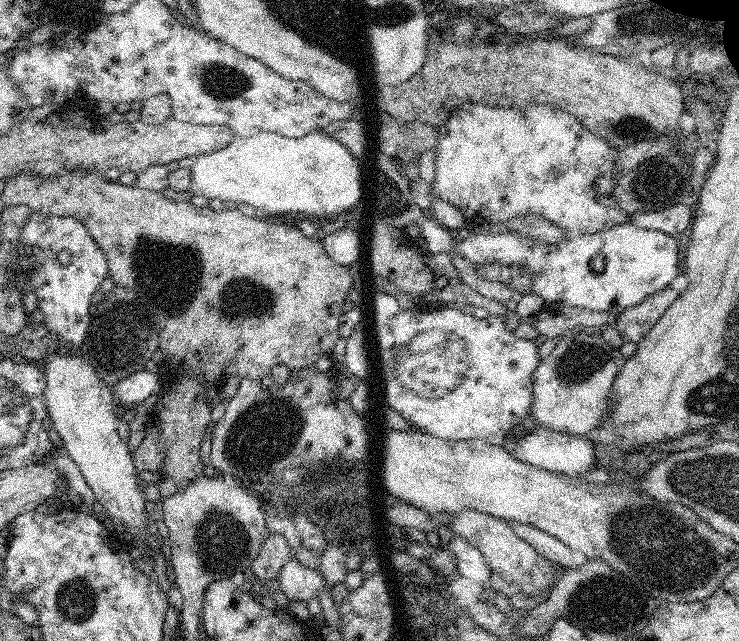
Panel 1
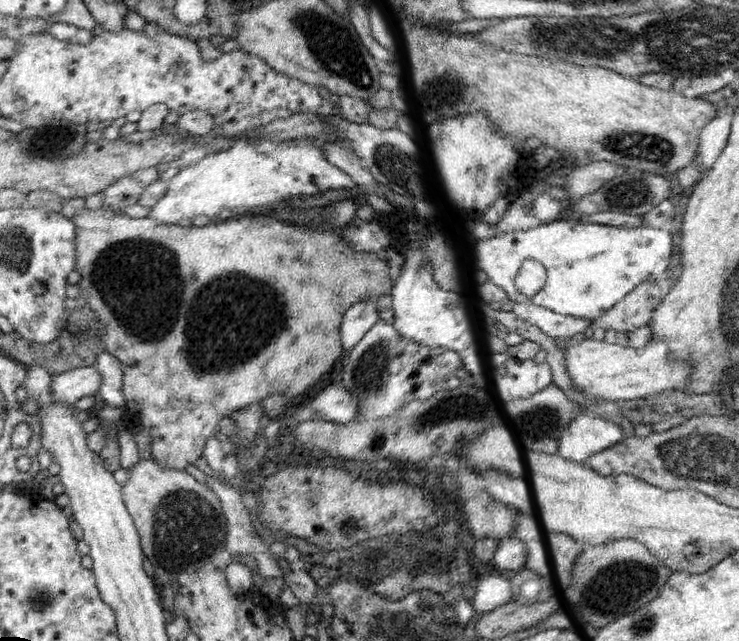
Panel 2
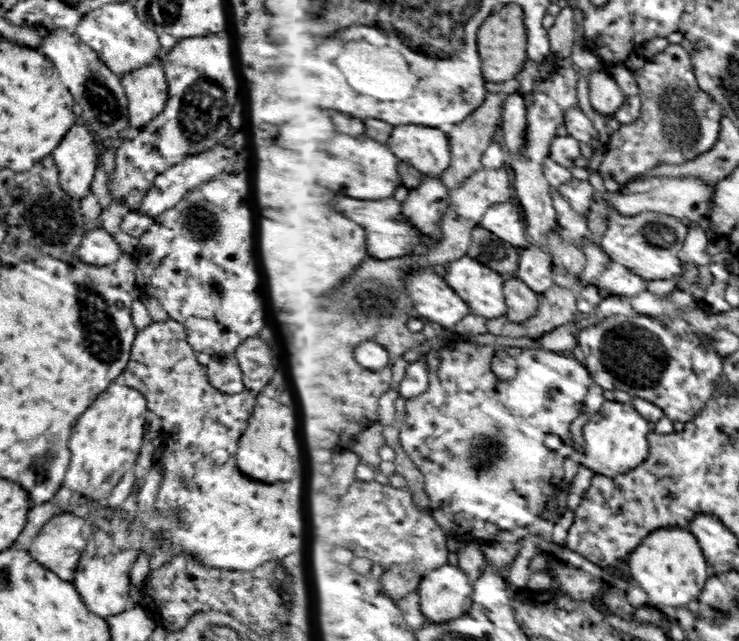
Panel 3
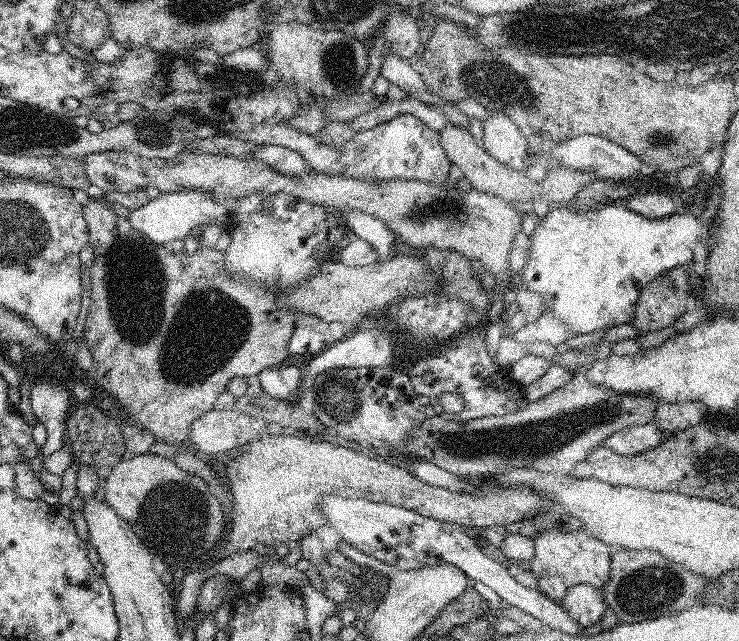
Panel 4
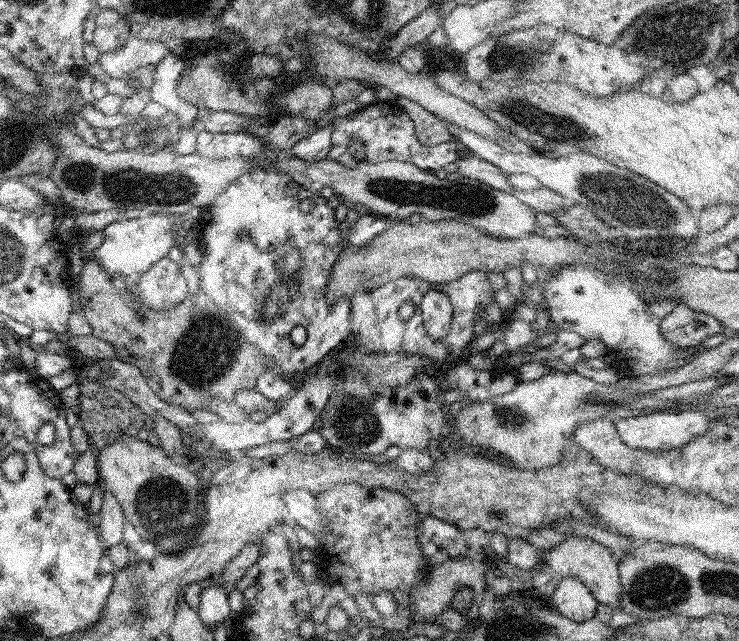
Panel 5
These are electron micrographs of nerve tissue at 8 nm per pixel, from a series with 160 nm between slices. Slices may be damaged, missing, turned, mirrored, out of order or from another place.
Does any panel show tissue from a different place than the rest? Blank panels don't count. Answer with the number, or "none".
3

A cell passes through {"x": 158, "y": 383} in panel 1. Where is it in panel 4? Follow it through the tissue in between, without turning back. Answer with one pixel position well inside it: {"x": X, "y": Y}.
{"x": 51, "y": 406}

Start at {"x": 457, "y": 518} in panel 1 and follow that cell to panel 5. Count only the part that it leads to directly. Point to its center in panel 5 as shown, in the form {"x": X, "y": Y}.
{"x": 593, "y": 564}

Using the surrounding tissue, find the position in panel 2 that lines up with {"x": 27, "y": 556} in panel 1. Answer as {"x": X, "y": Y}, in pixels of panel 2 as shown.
{"x": 0, "y": 554}

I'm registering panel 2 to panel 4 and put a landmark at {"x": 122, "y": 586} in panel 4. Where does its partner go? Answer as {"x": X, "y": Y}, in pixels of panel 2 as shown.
{"x": 107, "y": 580}

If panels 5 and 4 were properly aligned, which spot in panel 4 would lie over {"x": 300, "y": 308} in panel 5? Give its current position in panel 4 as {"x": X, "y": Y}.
{"x": 299, "y": 308}

